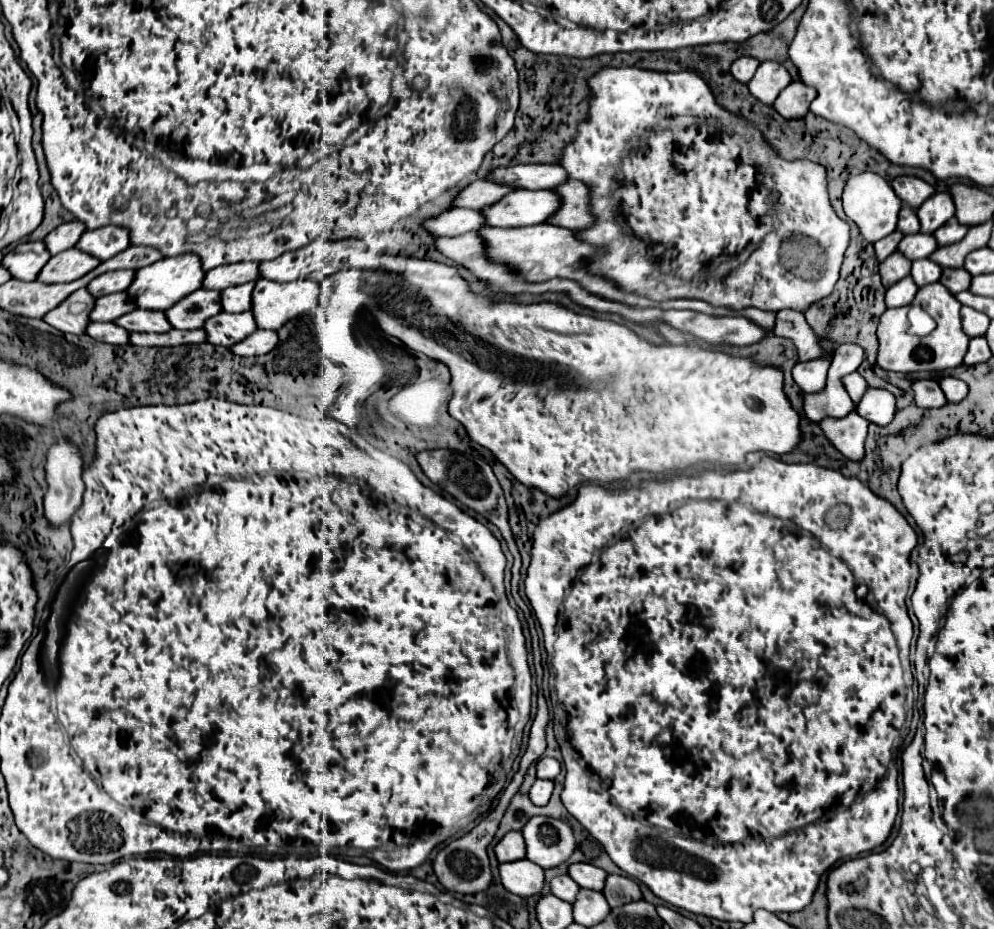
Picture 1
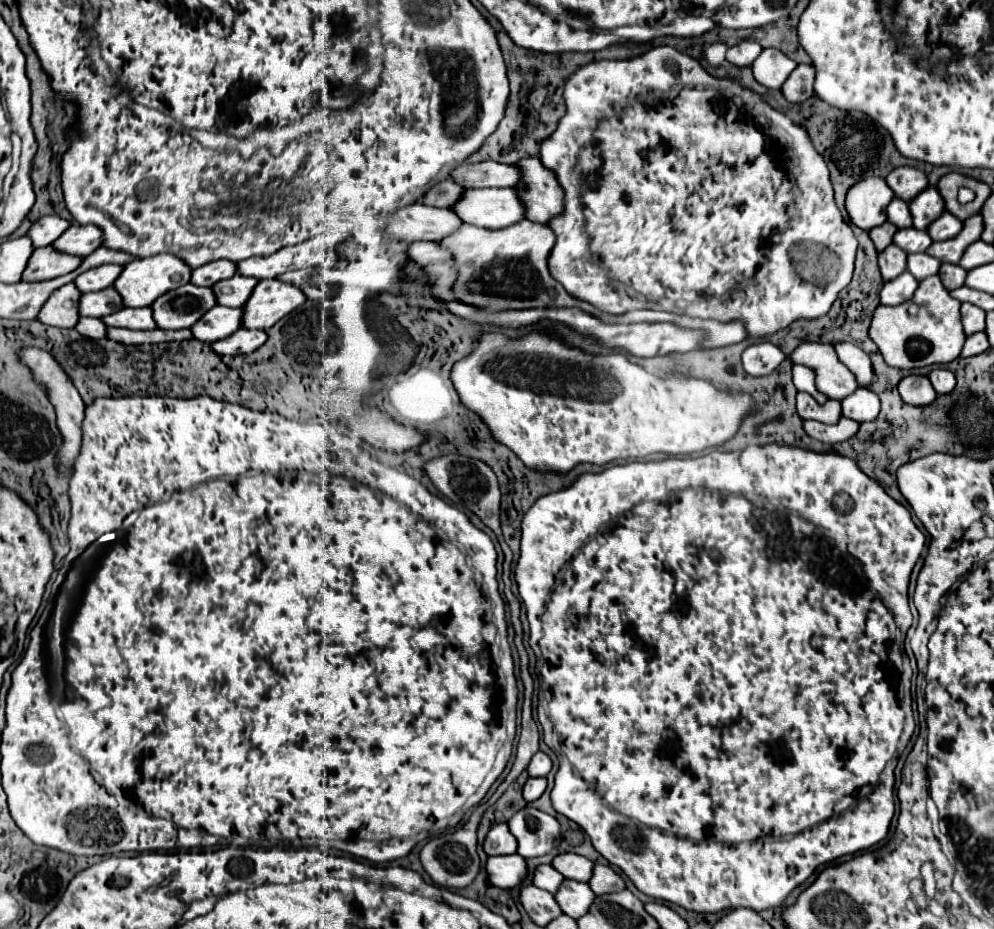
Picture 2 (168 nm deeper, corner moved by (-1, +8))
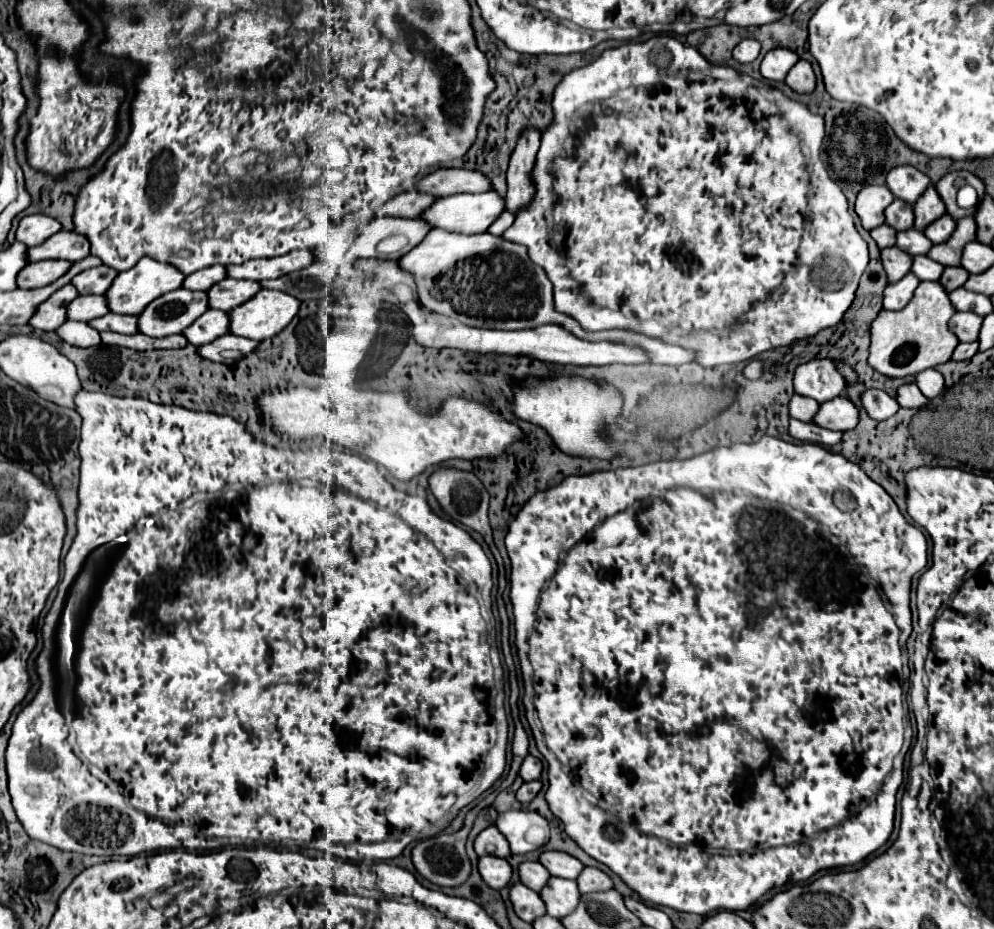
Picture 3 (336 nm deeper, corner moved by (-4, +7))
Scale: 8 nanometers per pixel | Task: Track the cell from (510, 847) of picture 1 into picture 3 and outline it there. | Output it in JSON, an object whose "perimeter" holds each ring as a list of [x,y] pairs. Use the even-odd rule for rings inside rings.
{"perimeter":[[[488,827],[484,829],[476,841],[474,841],[474,851],[482,857],[482,855],[496,855],[496,857],[508,857],[510,855],[510,847],[508,847],[508,839],[498,831],[498,827]]]}

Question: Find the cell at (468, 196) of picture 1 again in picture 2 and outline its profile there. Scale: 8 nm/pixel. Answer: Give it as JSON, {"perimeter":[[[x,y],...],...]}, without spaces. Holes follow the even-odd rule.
{"perimeter":[[[443,180],[439,184],[435,184],[421,200],[419,204],[429,204],[429,206],[435,206],[435,208],[451,208],[459,198],[461,198],[461,192],[465,188],[461,188],[459,184],[455,182],[449,182],[449,180]]]}

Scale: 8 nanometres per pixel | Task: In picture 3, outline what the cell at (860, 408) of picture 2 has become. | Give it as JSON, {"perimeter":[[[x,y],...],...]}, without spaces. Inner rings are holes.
{"perimeter":[[[846,395],[822,403],[818,415],[814,417],[816,425],[834,431],[850,431],[858,425],[858,421],[860,421],[860,411]]]}

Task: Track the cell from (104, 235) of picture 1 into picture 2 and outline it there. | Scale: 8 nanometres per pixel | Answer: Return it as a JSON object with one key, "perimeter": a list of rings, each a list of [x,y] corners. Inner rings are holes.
{"perimeter":[[[71,224],[71,228],[67,228],[65,234],[61,234],[51,246],[59,252],[85,258],[93,250],[97,250],[99,244],[101,244],[101,232],[99,232],[97,226]]]}

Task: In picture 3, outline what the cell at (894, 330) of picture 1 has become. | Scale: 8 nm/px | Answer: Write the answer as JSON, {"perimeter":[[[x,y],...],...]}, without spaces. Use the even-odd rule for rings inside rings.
{"perimeter":[[[922,281],[916,287],[912,301],[900,311],[882,309],[872,323],[872,343],[868,363],[882,375],[888,377],[906,377],[916,375],[928,367],[950,361],[958,337],[950,331],[948,321],[956,313],[954,305],[948,299],[948,293],[938,281]]]}

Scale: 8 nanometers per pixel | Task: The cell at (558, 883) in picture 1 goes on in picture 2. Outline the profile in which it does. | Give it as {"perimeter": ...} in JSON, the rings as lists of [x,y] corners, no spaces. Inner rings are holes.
{"perimeter":[[[549,864],[537,866],[535,872],[533,872],[533,884],[539,886],[539,888],[543,888],[543,890],[547,890],[547,892],[551,892],[551,894],[557,892],[557,888],[561,886],[563,880],[565,878],[559,872],[555,872]]]}

